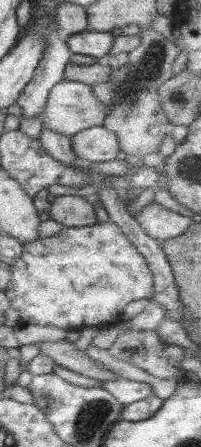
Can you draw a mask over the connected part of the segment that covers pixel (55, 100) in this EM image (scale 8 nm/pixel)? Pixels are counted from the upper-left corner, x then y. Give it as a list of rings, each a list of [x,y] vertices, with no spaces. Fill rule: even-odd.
[[[63,80],[51,88],[46,100],[46,107],[42,110],[43,128],[48,128],[71,138],[82,130],[101,126],[108,115],[107,107],[94,95],[92,86]]]

